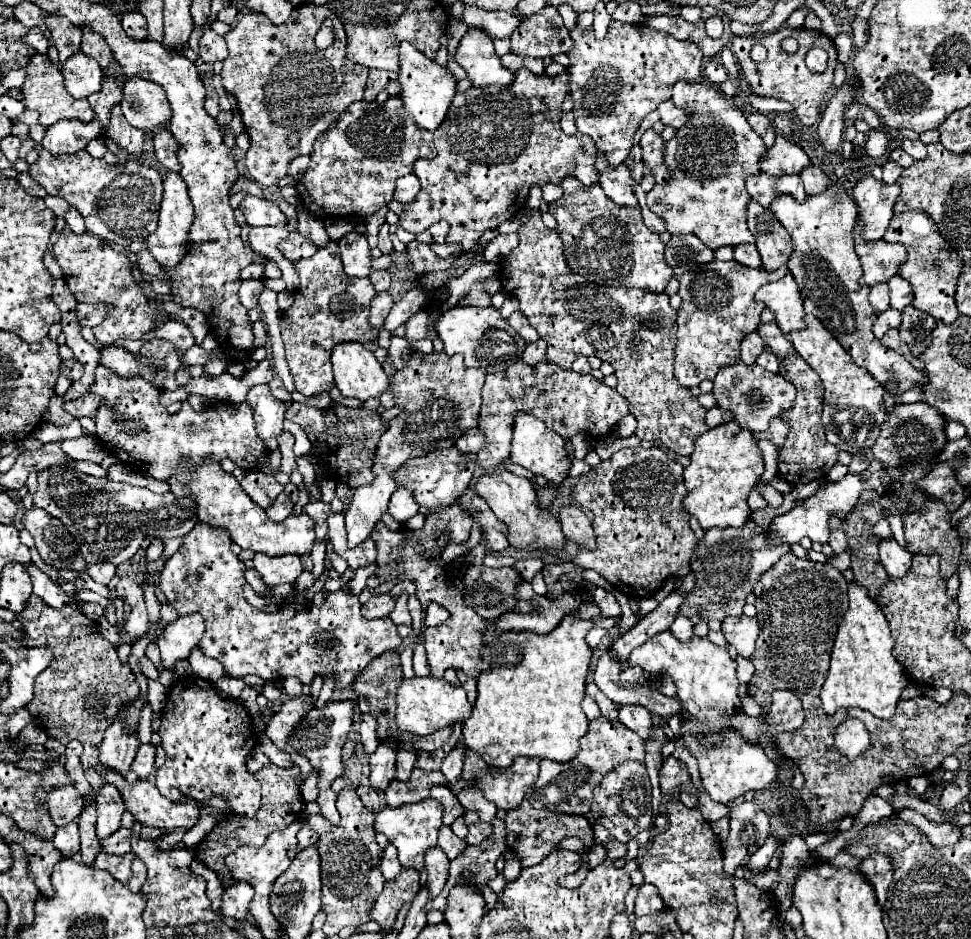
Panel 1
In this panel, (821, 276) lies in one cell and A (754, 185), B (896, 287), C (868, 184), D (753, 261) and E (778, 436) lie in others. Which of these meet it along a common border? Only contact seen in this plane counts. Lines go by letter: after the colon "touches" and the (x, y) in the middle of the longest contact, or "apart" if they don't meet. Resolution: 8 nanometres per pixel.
A: touches (791, 195)
B: apart
C: touches (855, 205)
D: apart
E: apart

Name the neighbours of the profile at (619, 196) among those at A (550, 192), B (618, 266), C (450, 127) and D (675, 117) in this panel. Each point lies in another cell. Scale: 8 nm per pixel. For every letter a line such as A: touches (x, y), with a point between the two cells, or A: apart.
A: apart
B: touches (613, 200)
C: touches (594, 167)
D: apart

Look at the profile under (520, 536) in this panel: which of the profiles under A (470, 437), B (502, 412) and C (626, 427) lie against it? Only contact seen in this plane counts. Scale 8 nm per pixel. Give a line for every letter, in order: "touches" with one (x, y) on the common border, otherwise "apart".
A: apart
B: touches (491, 470)
C: apart

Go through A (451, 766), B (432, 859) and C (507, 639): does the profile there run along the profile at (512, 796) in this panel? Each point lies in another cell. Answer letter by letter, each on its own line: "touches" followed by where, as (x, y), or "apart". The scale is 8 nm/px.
A: touches (462, 761)
B: apart
C: touches (497, 766)

